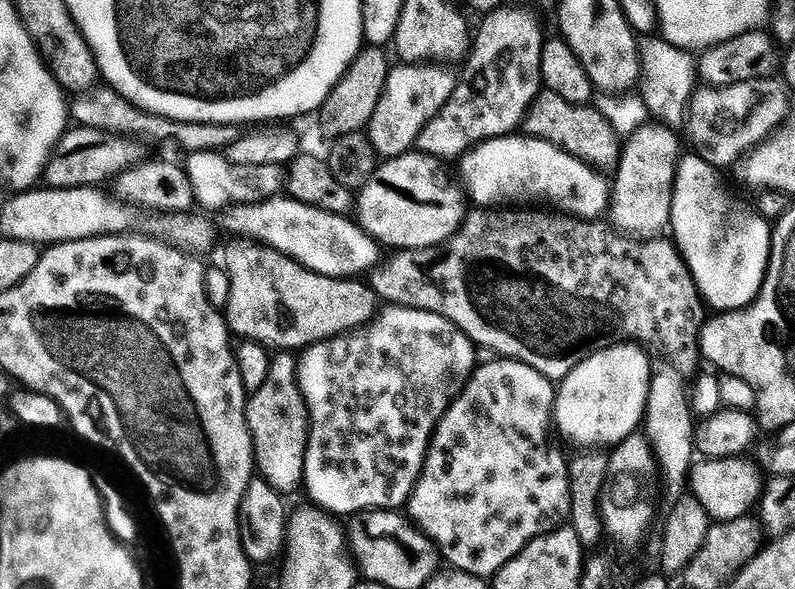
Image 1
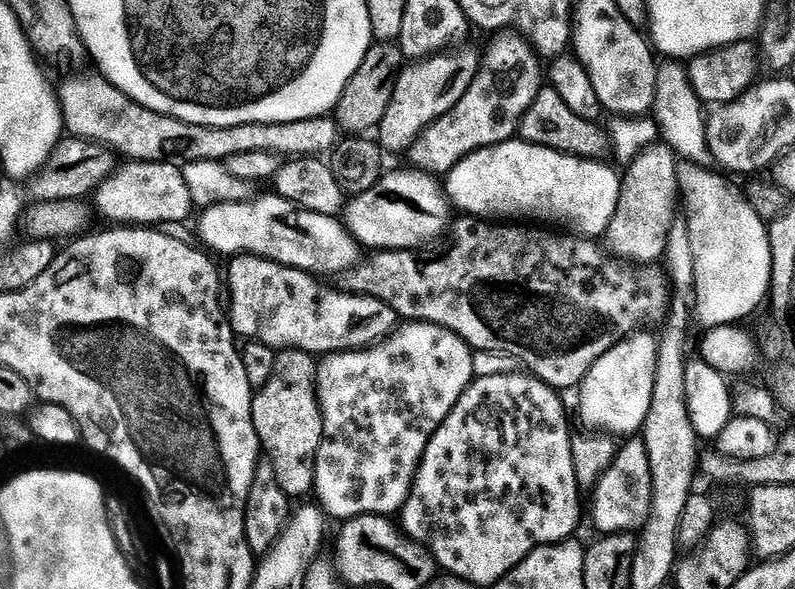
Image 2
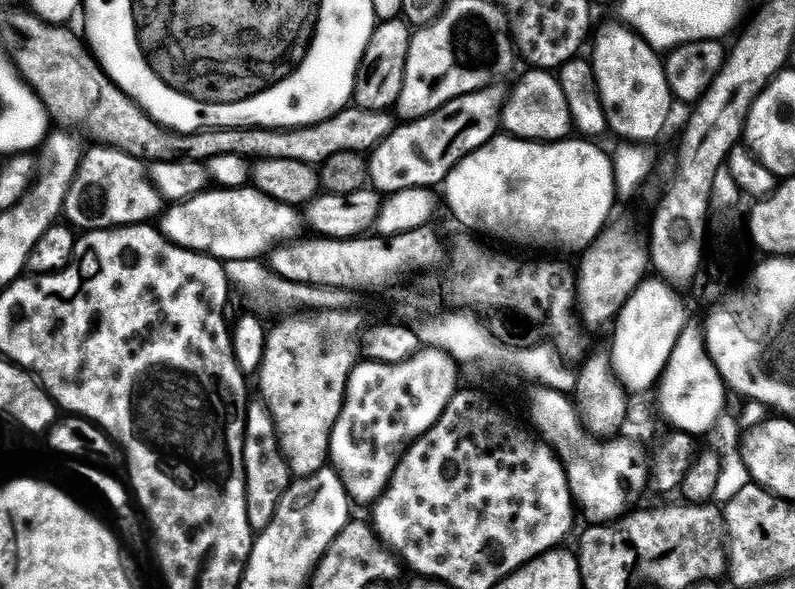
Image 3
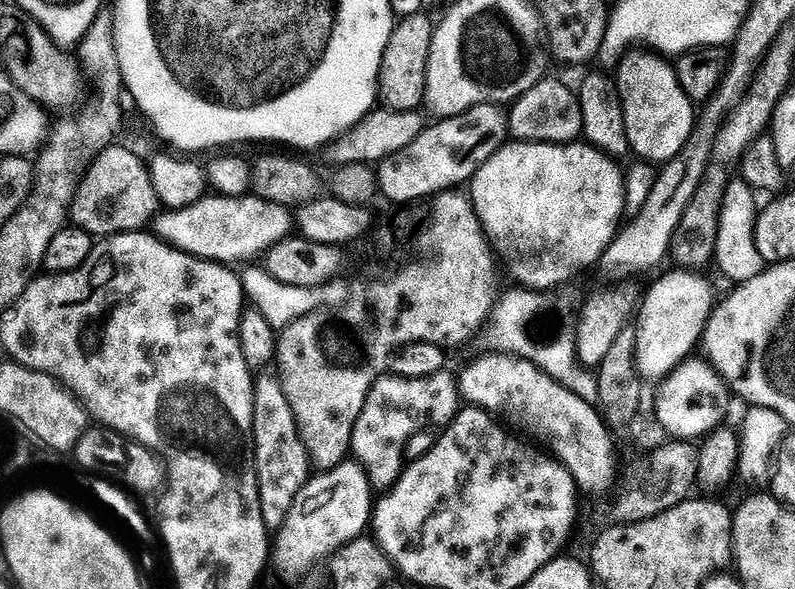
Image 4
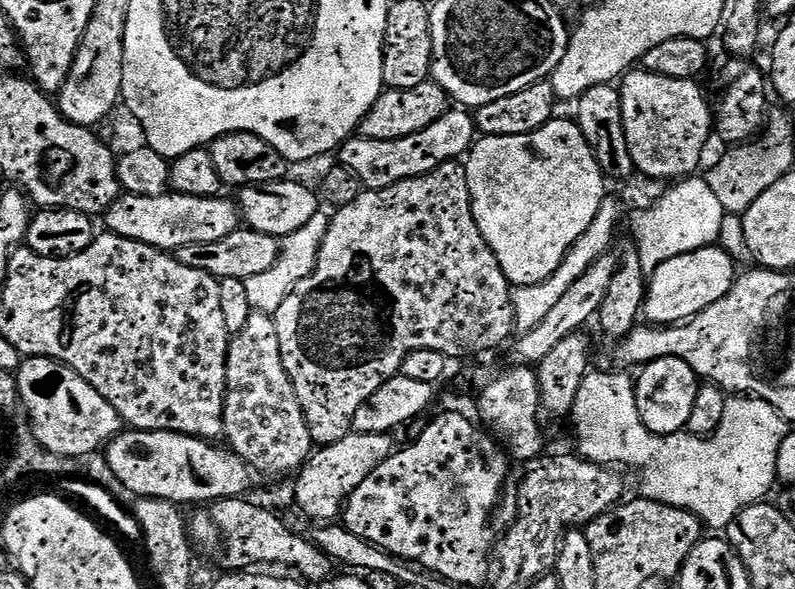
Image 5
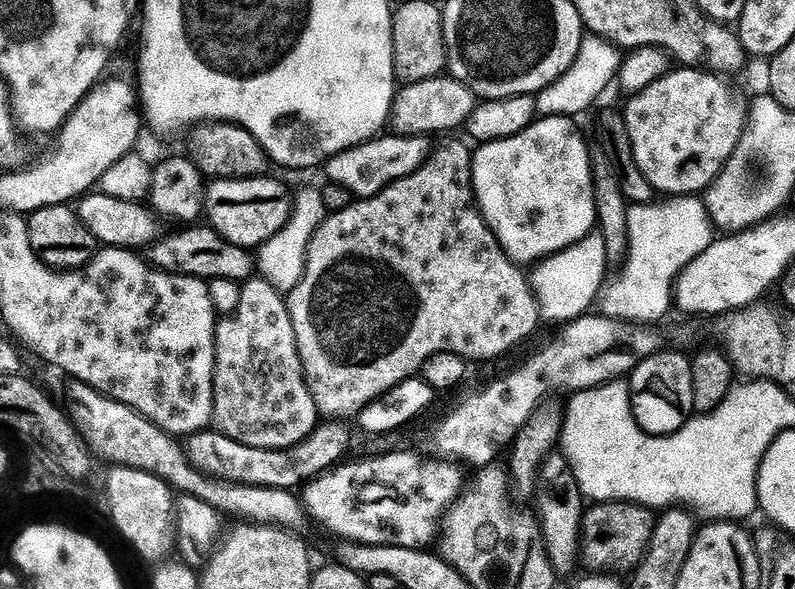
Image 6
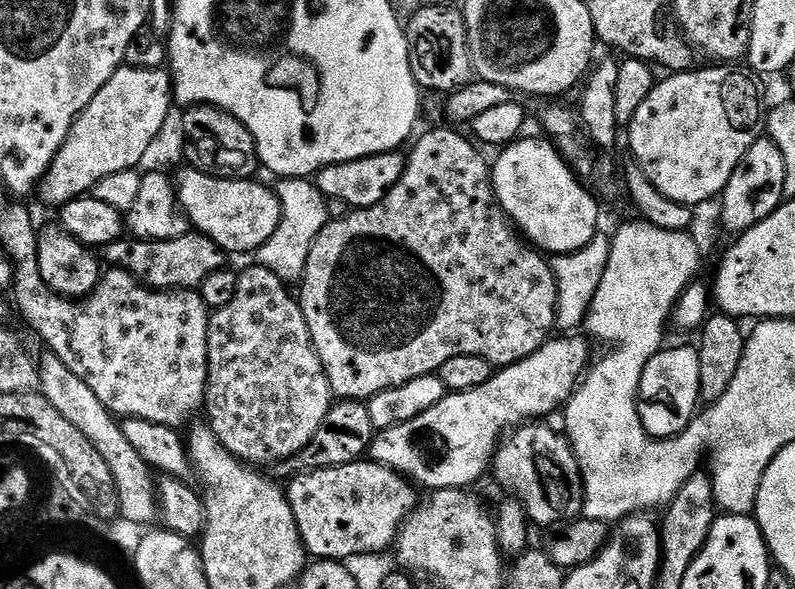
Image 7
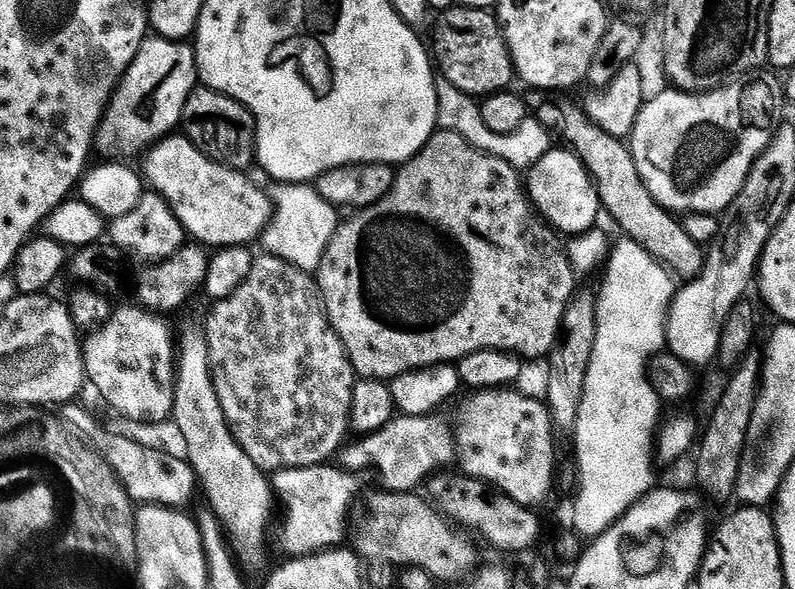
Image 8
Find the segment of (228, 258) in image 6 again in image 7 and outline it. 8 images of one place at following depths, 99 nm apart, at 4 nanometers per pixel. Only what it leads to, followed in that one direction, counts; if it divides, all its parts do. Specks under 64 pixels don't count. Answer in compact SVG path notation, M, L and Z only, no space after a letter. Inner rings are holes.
M189 232L170 240L129 239L121 238L101 247L98 252L101 261L111 267L126 269L145 287L159 291L199 289L207 277L227 265L227 253L199 232Z

